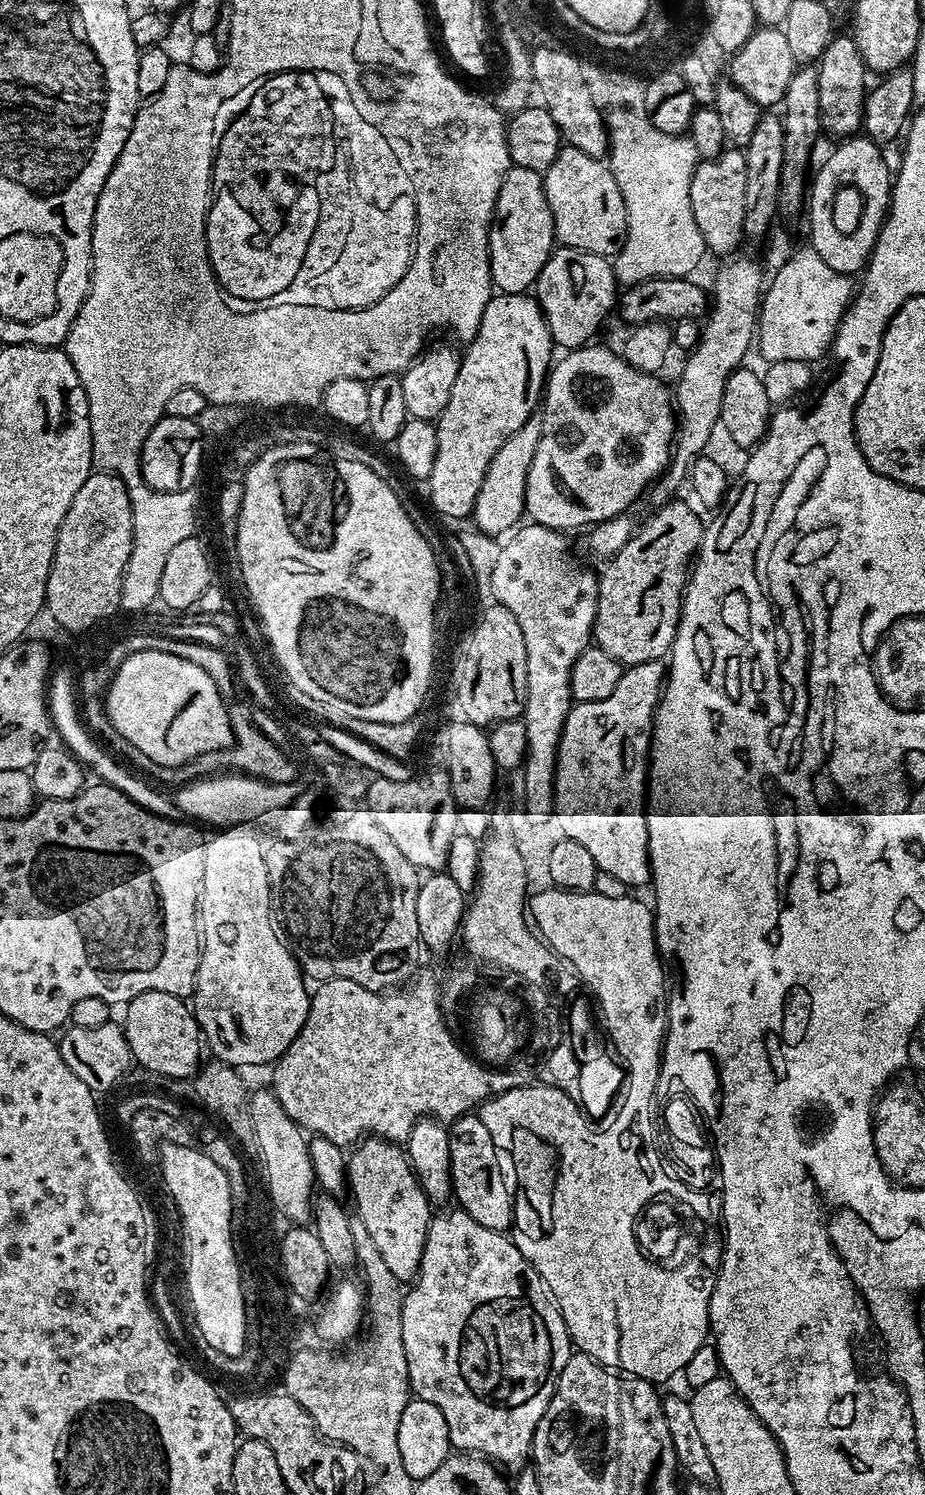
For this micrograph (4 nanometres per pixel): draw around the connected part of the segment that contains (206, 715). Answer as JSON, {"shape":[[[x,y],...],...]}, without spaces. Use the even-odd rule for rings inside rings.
{"shape":[[[158,650],[130,652],[114,672],[104,697],[104,709],[114,730],[162,766],[179,766],[203,752],[218,750],[232,744],[229,705],[221,696],[214,678],[192,662],[187,655],[158,654]]]}

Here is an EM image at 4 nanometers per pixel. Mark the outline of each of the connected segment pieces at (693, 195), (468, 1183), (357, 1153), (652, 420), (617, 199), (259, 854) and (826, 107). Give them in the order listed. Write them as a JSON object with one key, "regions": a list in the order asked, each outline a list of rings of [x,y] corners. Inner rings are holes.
{"regions":[[[[738,148],[723,149],[715,157],[703,159],[696,165],[690,184],[690,204],[705,249],[711,255],[714,253],[719,258],[727,257],[743,241],[745,179],[744,153]]],[[[477,1123],[476,1136],[480,1144],[472,1137],[472,1128],[468,1124],[459,1125],[460,1133],[449,1135],[450,1142],[450,1174],[452,1175],[452,1196],[455,1203],[464,1209],[474,1222],[482,1222],[482,1226],[490,1226],[490,1230],[507,1233],[513,1227],[512,1205],[513,1193],[508,1193],[508,1184],[504,1181],[504,1172],[500,1169],[500,1160],[496,1141],[492,1139],[490,1130]]],[[[383,1138],[361,1139],[346,1160],[346,1184],[350,1192],[352,1188],[355,1215],[362,1218],[362,1226],[366,1226],[388,1269],[401,1282],[411,1281],[420,1269],[434,1208],[408,1164],[405,1149]]],[[[596,343],[565,351],[561,355],[564,357],[561,360],[559,357],[549,371],[542,393],[544,444],[538,444],[534,454],[524,495],[524,510],[533,524],[569,530],[583,524],[595,526],[603,520],[625,515],[628,507],[644,491],[645,495],[653,481],[665,471],[674,451],[678,417],[669,385],[667,388],[659,375],[630,366],[619,351],[611,352]],[[567,496],[572,499],[569,504],[564,501]]],[[[564,146],[542,175],[557,241],[565,248],[615,257],[623,248],[624,238],[628,234],[628,215],[622,190],[618,190],[611,167],[601,157]]],[[[232,826],[217,831],[220,833],[205,843],[200,883],[203,895],[198,901],[198,927],[202,933],[200,961],[190,997],[190,1007],[196,1015],[196,1024],[207,1051],[209,1048],[217,1061],[233,1066],[271,1065],[279,1060],[302,1030],[310,1003],[310,988],[304,985],[306,977],[300,970],[300,963],[272,927],[264,848],[259,838],[246,829],[244,826]]],[[[840,34],[833,35],[832,40],[829,41],[824,53],[821,54],[818,61],[818,106],[820,107],[820,127],[825,133],[829,132],[832,136],[840,136],[836,138],[848,138],[861,127],[864,114],[864,98],[866,95],[864,75],[866,75],[864,59],[860,56],[856,41],[848,34],[844,34],[844,36],[840,36]]]]}

